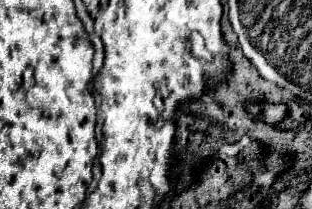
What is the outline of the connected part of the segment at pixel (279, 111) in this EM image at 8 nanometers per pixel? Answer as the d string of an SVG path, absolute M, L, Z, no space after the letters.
M262 104L262 116L266 118L266 122L272 122L272 124L278 124L284 118L286 110L288 108L284 104L270 104L270 106Z

